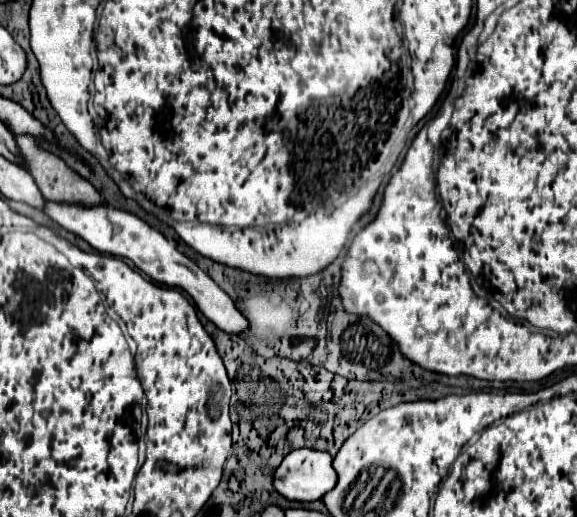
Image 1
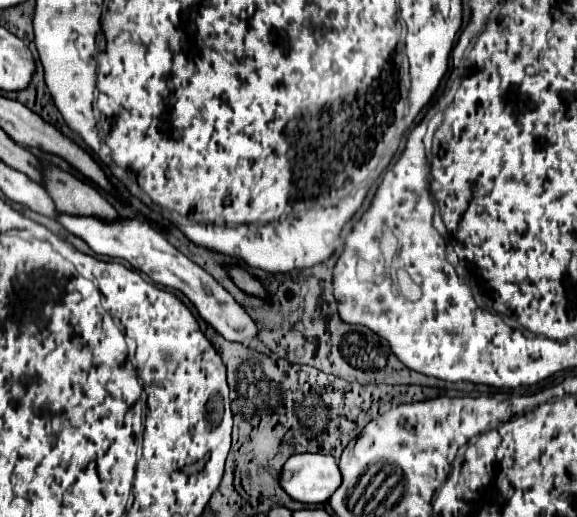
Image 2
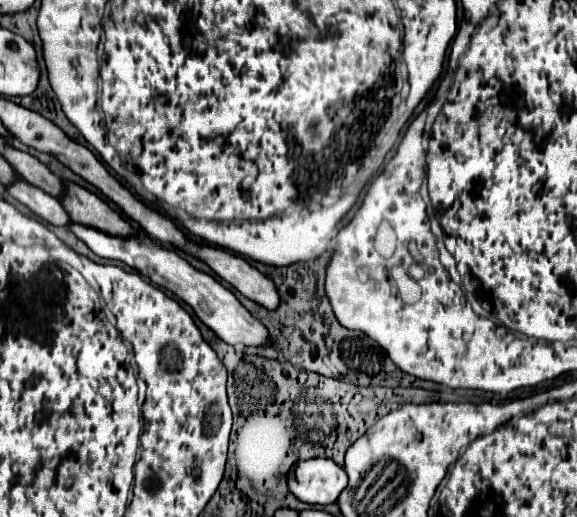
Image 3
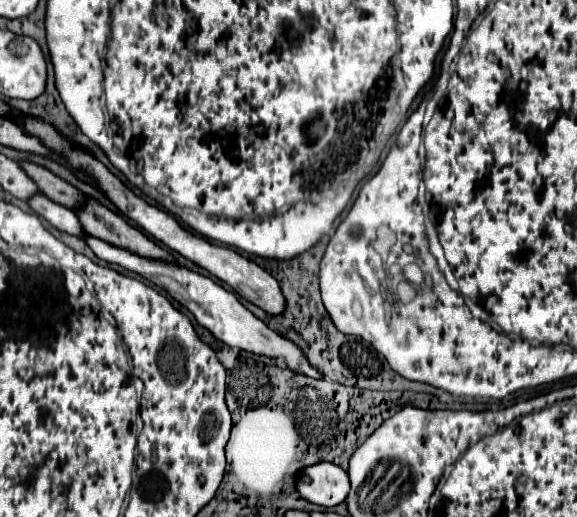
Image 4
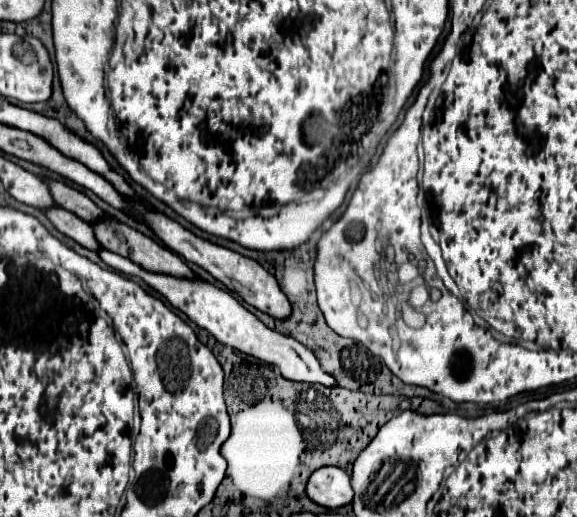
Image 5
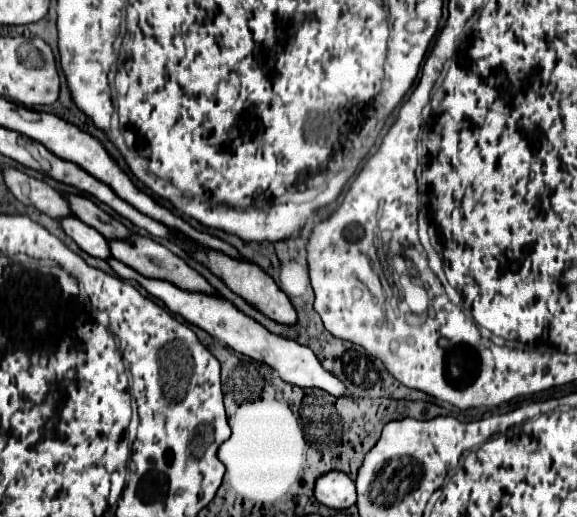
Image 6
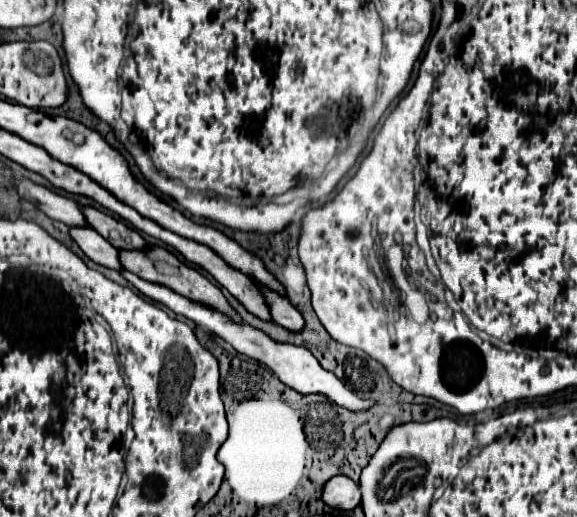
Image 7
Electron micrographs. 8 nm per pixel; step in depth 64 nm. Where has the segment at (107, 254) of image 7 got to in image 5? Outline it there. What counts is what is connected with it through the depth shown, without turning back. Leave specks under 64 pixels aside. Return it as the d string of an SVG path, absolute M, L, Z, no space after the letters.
M50 206L48 210L42 210L42 212L44 212L44 214L48 216L48 220L50 220L62 234L66 234L68 238L76 240L78 244L82 244L82 246L86 246L86 248L90 248L90 250L94 250L94 252L100 248L98 240L94 238L92 226L90 226L88 222L80 220L76 214L68 212L68 210L60 208L60 206Z

